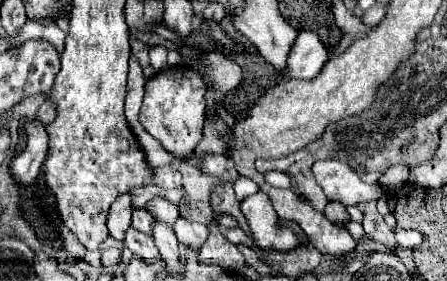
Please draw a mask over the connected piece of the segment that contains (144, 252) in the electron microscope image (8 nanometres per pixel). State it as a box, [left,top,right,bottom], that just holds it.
[125,228,159,264]

